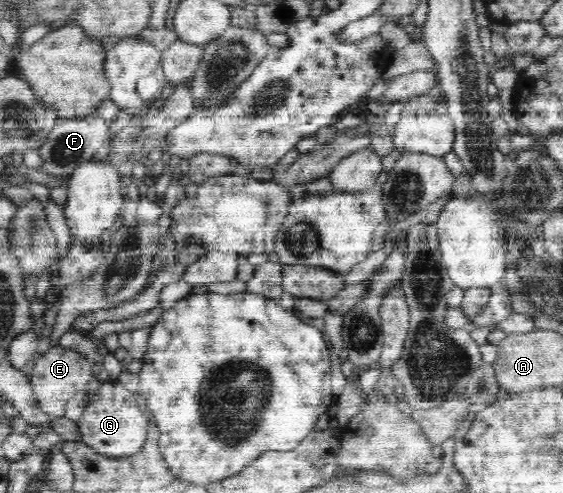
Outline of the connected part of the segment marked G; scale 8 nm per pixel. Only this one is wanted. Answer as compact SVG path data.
M115 381L103 382L98 391L90 393L90 401L78 420L82 440L109 456L129 456L141 448L147 436L147 418L137 407L136 395Z

